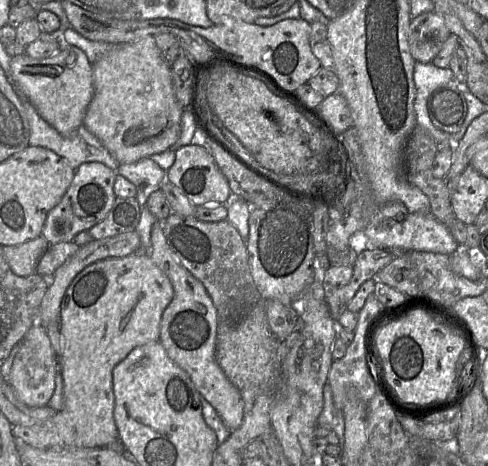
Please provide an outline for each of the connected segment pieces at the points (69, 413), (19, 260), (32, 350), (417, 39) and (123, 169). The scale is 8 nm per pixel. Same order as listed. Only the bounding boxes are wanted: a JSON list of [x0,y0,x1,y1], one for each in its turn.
[[12,252,174,449],[2,236,50,277],[8,322,60,407],[408,11,450,63],[116,158,166,190]]

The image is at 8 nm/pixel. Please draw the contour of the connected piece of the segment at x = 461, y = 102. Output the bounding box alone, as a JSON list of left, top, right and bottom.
[427,79,467,134]

